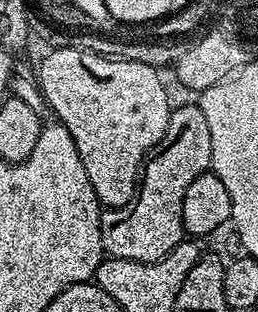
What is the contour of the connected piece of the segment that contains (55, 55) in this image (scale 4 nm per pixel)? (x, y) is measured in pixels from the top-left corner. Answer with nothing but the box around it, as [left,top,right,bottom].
[36,47,171,209]

